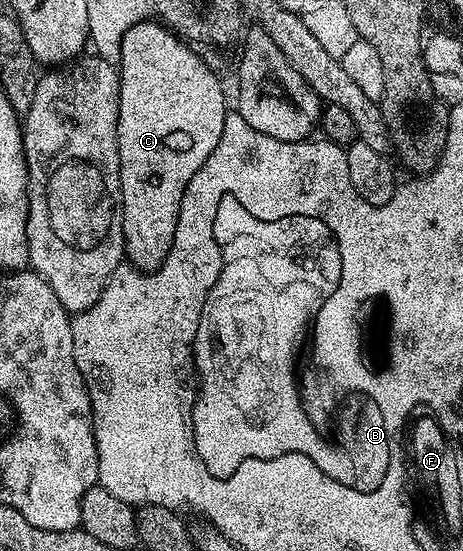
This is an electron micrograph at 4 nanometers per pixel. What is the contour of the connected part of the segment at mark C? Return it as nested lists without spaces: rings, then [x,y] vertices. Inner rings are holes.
[[[151,19],[144,20],[141,24],[136,24],[130,30],[126,30],[126,34],[122,38],[120,43],[120,63],[118,65],[118,71],[120,74],[120,101],[118,102],[118,154],[120,155],[120,205],[122,206],[122,226],[124,227],[124,254],[127,263],[131,264],[133,268],[139,268],[141,272],[154,272],[157,268],[162,266],[162,262],[166,258],[166,254],[170,254],[170,246],[174,242],[174,230],[178,226],[178,214],[180,213],[180,207],[182,206],[182,198],[184,197],[184,191],[186,186],[190,182],[190,178],[194,178],[194,174],[198,172],[202,166],[202,162],[206,162],[206,158],[210,156],[214,150],[214,146],[218,146],[218,138],[222,138],[222,130],[224,129],[224,117],[226,115],[226,107],[224,108],[224,88],[220,85],[218,77],[212,73],[212,68],[199,56],[195,47],[189,46],[185,41],[181,40],[171,28],[165,26],[163,23],[155,22],[152,24]]]

